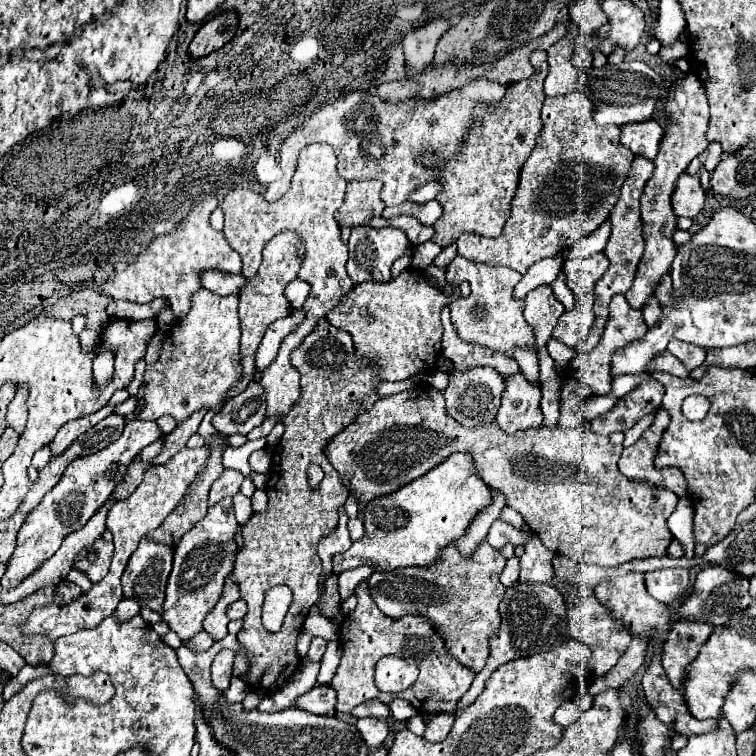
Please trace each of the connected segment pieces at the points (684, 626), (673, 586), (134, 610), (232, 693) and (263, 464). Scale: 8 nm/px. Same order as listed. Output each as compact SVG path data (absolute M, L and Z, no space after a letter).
M676 620L662 650L662 666L668 680L680 690L682 674L688 662L696 658L700 646L710 638L712 626L692 620Z
M666 568L644 572L644 584L652 598L662 604L670 604L674 598L680 598L688 590L690 572L684 568Z
M124 598L124 600L118 604L116 616L122 618L122 620L130 620L130 618L134 618L138 612L140 612L138 600L136 600L136 598Z
M232 678L230 688L224 692L224 696L226 696L228 704L234 704L234 702L242 702L244 696L246 696L246 692L248 692L248 684L242 682L240 678Z
M264 450L253 452L249 458L252 470L258 473L267 473L270 470L270 456Z

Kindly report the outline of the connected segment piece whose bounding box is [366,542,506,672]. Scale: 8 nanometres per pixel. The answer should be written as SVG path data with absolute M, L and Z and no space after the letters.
M482 542L472 558L460 558L460 552L454 546L446 546L432 566L376 572L366 578L366 584L372 600L386 616L402 618L406 614L422 614L434 622L450 654L460 664L480 672L488 660L488 638L500 624L498 604L504 598L506 588L500 584L498 576L504 564L506 558L488 546L488 542Z

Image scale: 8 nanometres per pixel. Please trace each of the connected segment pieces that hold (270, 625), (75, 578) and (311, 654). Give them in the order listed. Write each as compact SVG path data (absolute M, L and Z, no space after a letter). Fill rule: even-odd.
M276 586L266 592L262 606L262 622L266 630L280 630L280 622L288 612L290 600L292 600L292 592L288 590L288 586Z
M75 568L70 570L66 579L80 586L84 592L87 592L93 586L92 582L88 580L86 574L76 570Z
M314 638L312 644L310 644L310 648L308 648L308 652L306 652L306 656L304 656L304 660L320 662L324 650L326 650L326 640L324 638Z

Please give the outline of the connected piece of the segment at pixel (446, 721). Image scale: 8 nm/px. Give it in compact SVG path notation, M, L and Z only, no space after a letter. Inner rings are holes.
M436 714L430 722L426 722L424 738L428 742L440 742L442 738L448 736L448 730L452 728L452 722L454 722L452 714Z

